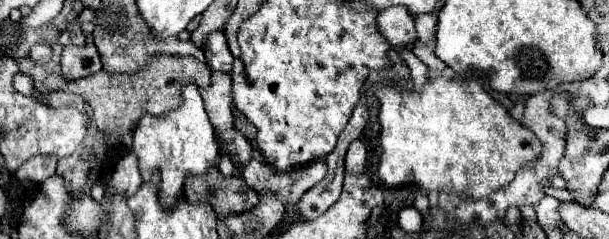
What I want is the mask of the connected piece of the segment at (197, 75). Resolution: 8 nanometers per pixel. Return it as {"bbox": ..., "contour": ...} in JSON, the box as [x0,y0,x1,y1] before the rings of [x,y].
{"bbox":[46,55,210,143],"contour":[[[150,55],[148,63],[136,71],[134,75],[126,73],[110,73],[110,71],[98,71],[96,75],[88,75],[80,81],[66,83],[58,75],[50,75],[46,79],[46,85],[50,91],[64,91],[64,93],[76,93],[84,101],[90,103],[94,111],[94,123],[100,131],[104,131],[106,139],[110,143],[120,143],[122,137],[132,131],[138,123],[138,119],[144,113],[162,115],[170,109],[174,109],[180,103],[180,89],[184,83],[196,83],[198,87],[206,87],[210,83],[210,69],[206,63],[200,63],[196,57],[170,57],[170,55]]]}

